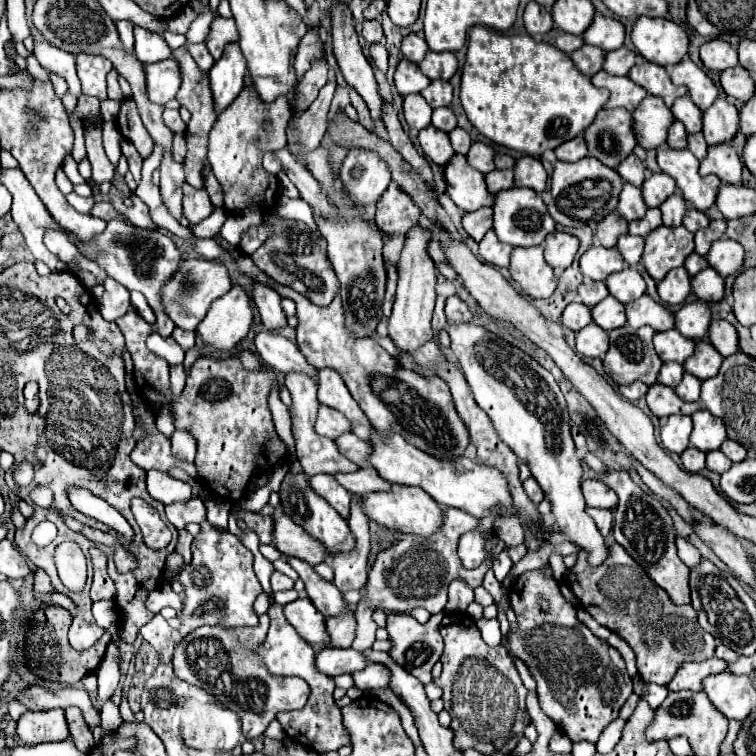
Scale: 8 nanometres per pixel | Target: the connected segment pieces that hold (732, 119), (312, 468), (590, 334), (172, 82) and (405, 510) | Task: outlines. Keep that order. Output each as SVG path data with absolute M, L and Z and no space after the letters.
M716 99L702 113L702 133L708 145L732 141L738 131L738 111L726 99Z
M288 373L286 375L286 387L292 395L292 409L290 413L294 415L292 419L292 433L296 437L296 455L298 455L298 461L304 469L304 473L308 477L316 475L316 473L354 473L358 471L360 467L352 461L348 461L336 447L336 443L328 437L320 437L316 431L314 431L314 417L316 417L316 405L318 405L318 399L316 399L316 383L310 375L306 373Z
M590 323L576 333L576 351L584 357L604 357L608 351L608 333L596 323Z
M174 59L158 61L156 65L144 65L144 73L146 73L148 99L152 103L166 105L170 99L174 99L180 87L180 71Z
M396 485L390 491L378 491L378 493L368 493L362 497L362 511L364 515L392 531L400 533L416 533L416 535L430 535L440 527L442 523L442 509L440 505L430 499L428 493L424 493L420 487L410 487L410 485Z

